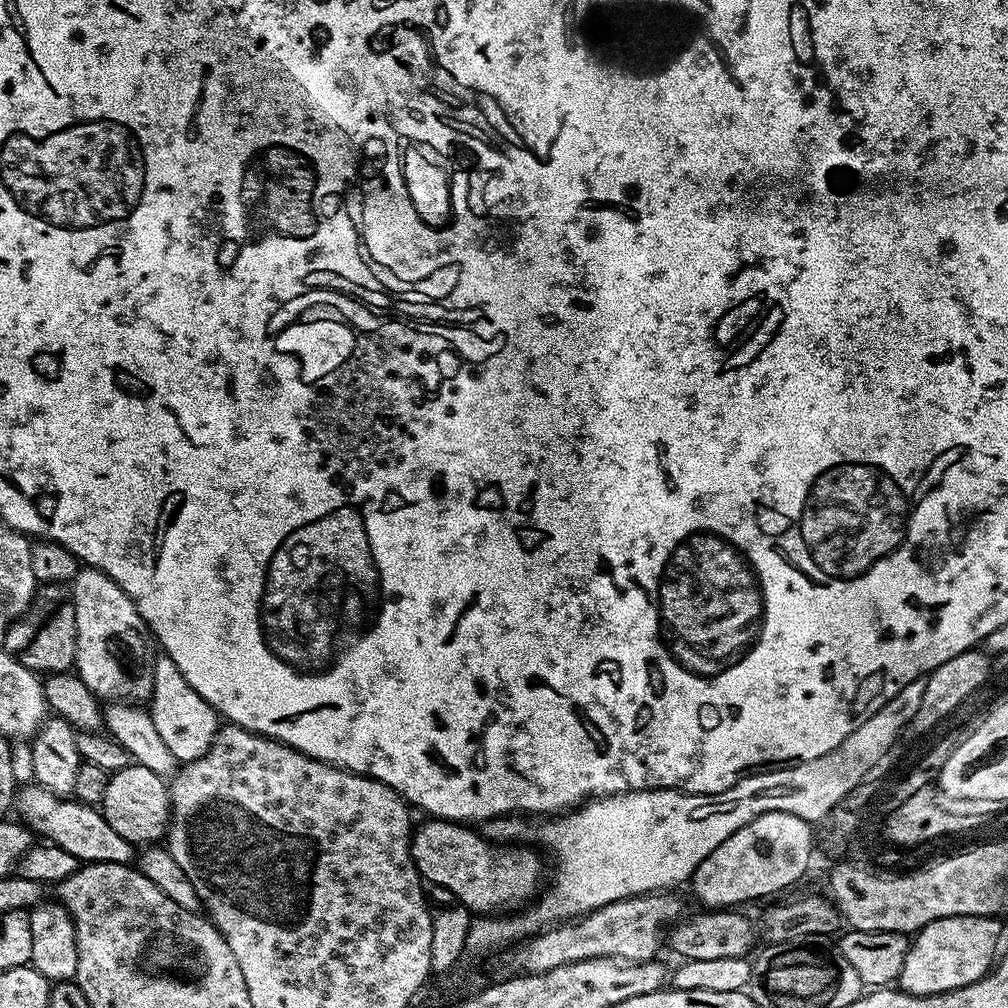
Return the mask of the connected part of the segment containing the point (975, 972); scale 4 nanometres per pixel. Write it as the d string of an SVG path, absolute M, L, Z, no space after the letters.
M955 916L935 920L921 928L908 945L906 962L902 962L898 981L899 991L909 992L912 996L934 996L943 992L953 992L955 988L970 986L984 979L998 956L996 943L1000 940L1000 922L994 916Z

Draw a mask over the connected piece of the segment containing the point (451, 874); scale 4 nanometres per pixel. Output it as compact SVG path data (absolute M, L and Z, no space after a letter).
M428 818L425 821L411 835L414 866L429 885L446 886L455 899L472 914L508 914L511 913L508 912L511 908L523 909L541 891L540 879L544 876L544 864L540 861L541 853L535 847L524 848L528 846L521 846L516 842L499 844L489 840L487 835L480 833L479 836L472 829L475 827L465 826L454 820Z

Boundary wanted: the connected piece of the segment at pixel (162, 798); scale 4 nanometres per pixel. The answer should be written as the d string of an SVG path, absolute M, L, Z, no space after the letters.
M135 762L108 777L106 794L102 803L106 822L122 838L134 846L152 846L165 839L168 825L172 819L172 798L165 777L146 770L146 766Z

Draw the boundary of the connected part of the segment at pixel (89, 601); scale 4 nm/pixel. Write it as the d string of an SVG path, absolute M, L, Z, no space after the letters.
M81 567L70 582L76 619L75 671L81 682L104 702L139 705L152 699L153 641L138 606L102 570Z

